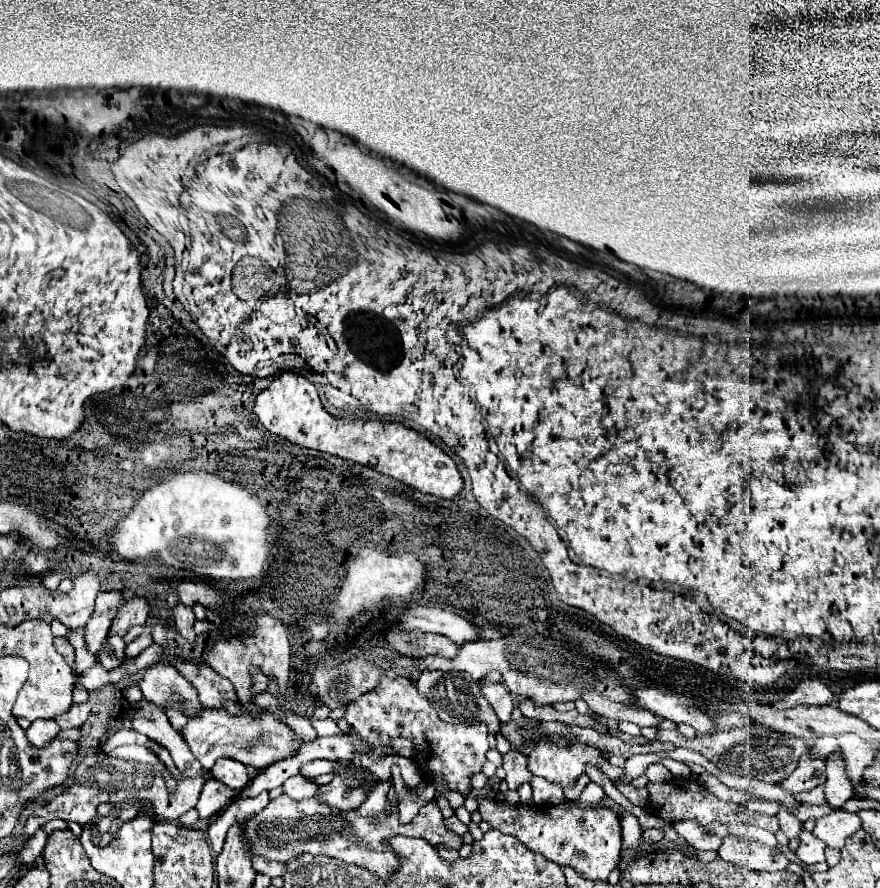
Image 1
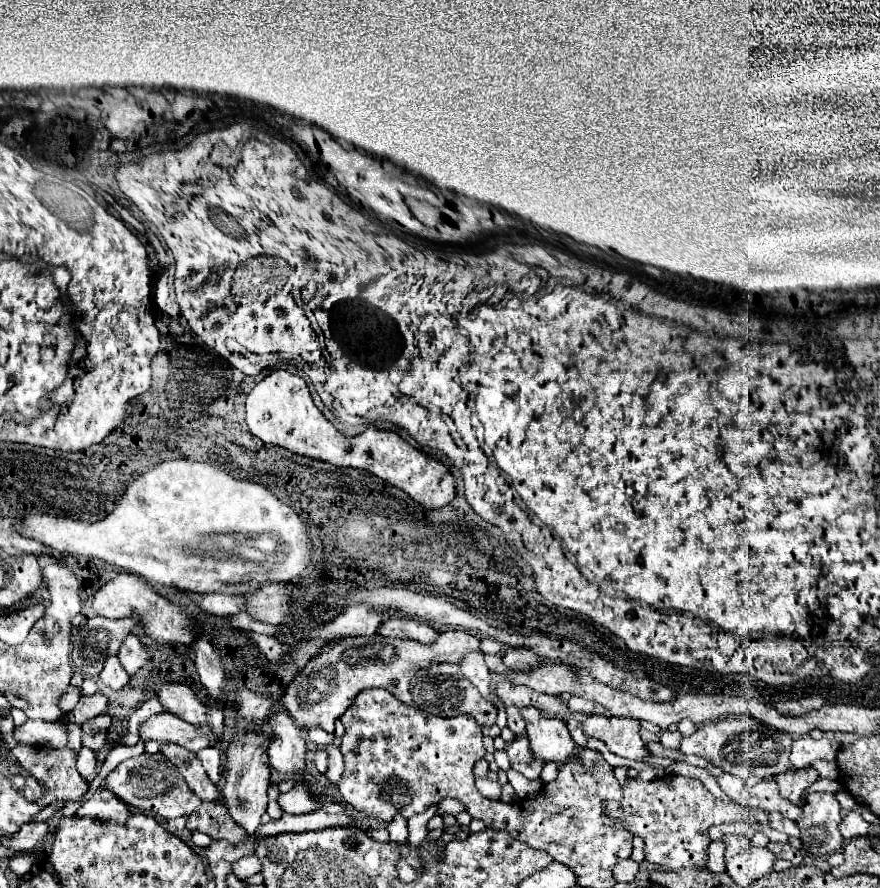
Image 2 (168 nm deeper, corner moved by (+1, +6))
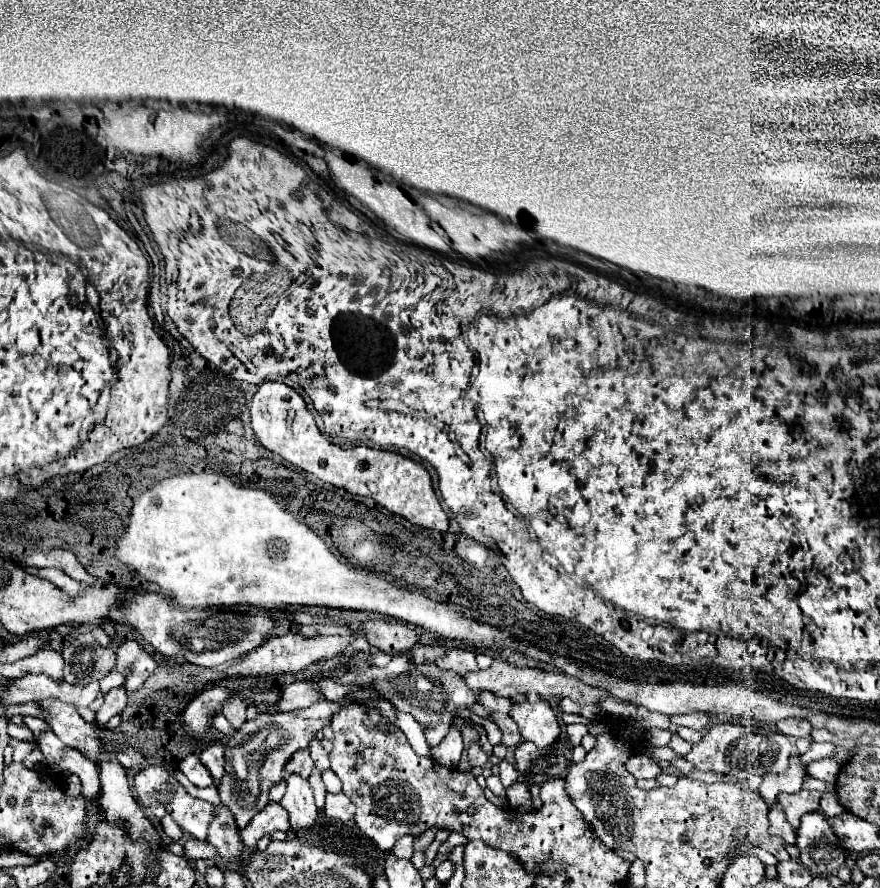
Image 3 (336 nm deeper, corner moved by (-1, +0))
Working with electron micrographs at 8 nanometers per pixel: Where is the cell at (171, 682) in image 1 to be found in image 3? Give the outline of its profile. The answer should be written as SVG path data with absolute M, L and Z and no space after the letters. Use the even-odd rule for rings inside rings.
M217 742L211 748L201 750L199 760L203 762L203 766L209 770L209 774L213 776L213 780L221 780L225 774L225 760L223 760L223 746Z

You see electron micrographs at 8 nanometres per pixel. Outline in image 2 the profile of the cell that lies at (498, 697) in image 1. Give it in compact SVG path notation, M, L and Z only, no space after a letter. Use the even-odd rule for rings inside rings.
M467 654L467 658L463 658L463 662L459 664L463 676L481 692L481 696L495 708L501 708L501 700L495 694L495 684L491 680L491 670L487 668L483 654Z

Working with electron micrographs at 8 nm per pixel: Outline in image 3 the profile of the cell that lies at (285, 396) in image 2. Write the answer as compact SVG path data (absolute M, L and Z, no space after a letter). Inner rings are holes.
M265 382L251 402L251 426L257 440L271 452L279 454L293 466L317 476L319 480L343 488L351 494L373 498L377 504L385 506L389 512L403 516L415 526L447 532L449 520L443 512L437 494L431 484L429 472L411 458L397 452L375 450L367 446L339 448L331 444L325 434L319 432L315 418L307 410L303 398L289 386L281 382Z

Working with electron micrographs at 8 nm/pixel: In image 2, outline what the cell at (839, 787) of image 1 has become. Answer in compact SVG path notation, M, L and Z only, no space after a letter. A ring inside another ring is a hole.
M811 792L797 820L803 850L813 856L827 856L843 848L843 836L837 830L841 806L833 792Z

